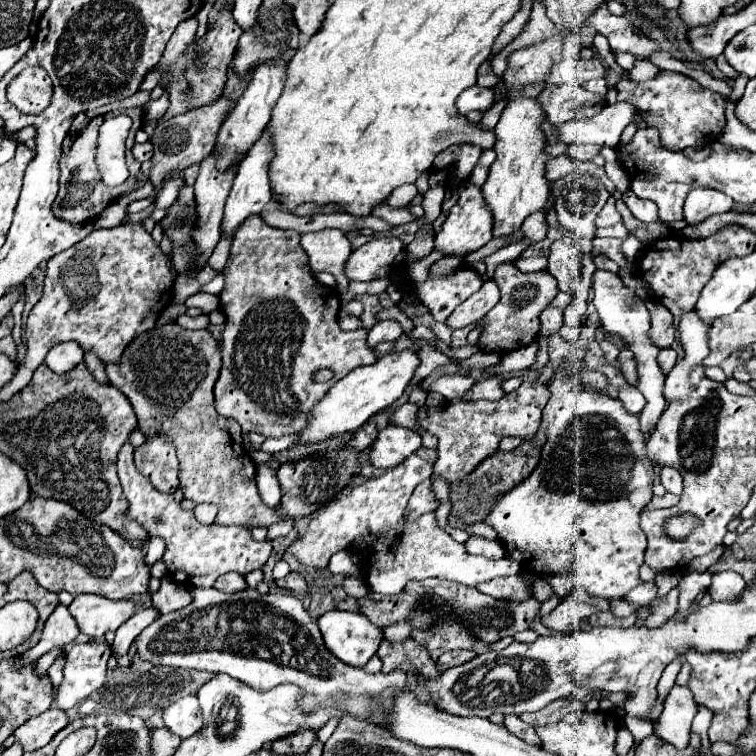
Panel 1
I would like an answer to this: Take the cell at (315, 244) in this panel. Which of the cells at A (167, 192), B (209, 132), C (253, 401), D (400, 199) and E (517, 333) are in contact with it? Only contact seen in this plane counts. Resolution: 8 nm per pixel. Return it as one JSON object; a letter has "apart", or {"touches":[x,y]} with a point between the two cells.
{"A":"apart","B":"apart","C":{"touches":[306,255]},"D":"apart","E":"apart"}

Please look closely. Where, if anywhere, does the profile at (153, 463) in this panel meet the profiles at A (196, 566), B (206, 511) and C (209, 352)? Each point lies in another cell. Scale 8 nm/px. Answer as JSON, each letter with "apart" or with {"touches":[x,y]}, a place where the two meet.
{"A":{"touches":[147,477]},"B":"apart","C":{"touches":[175,451]}}

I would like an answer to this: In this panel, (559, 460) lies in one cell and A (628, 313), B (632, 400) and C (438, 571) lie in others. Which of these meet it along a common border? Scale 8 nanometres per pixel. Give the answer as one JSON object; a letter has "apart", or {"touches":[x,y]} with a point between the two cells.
{"A":{"touches":[639,428]},"B":{"touches":[625,408]},"C":{"touches":[515,561]}}

